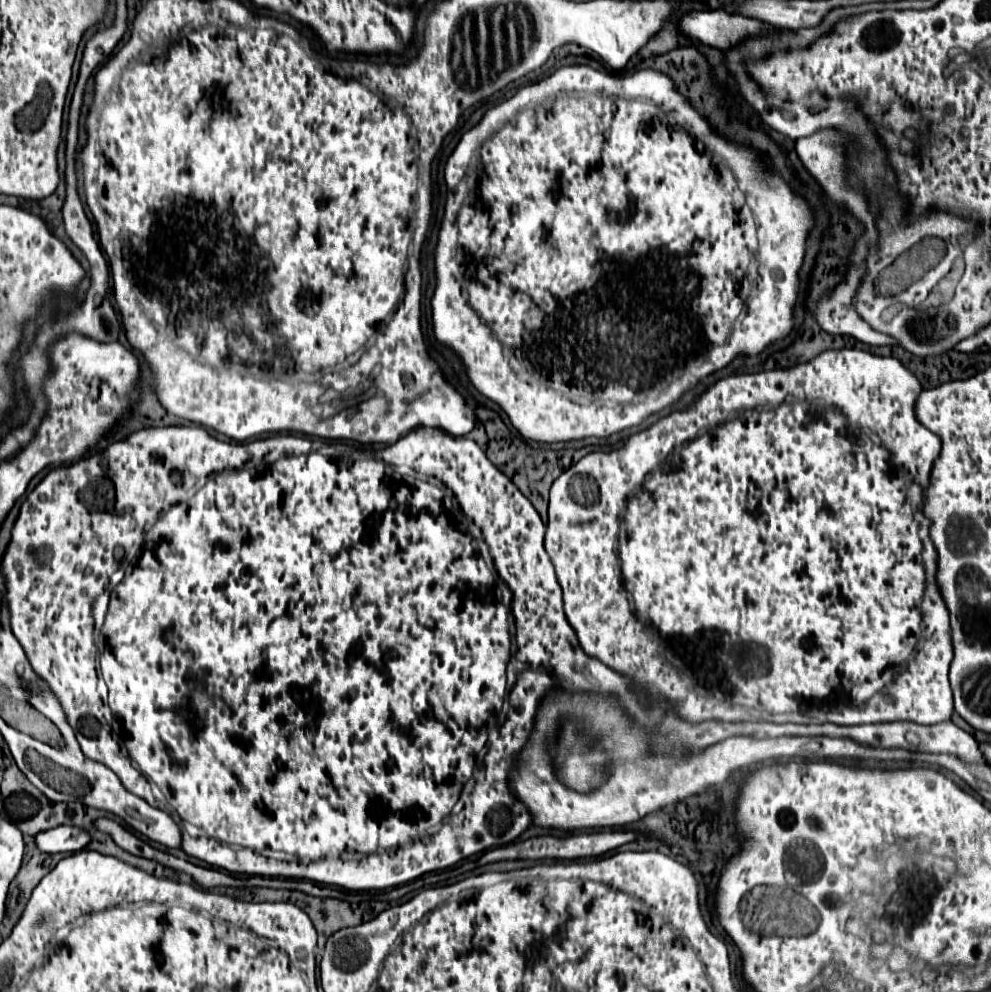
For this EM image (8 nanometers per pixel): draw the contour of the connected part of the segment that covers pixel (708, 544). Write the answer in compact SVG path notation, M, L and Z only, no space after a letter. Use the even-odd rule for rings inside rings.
M829 349L829 351L823 351L819 353L815 359L807 361L807 363L799 363L791 369L773 369L773 371L761 371L761 373L745 373L745 375L731 375L731 377L725 377L725 379L719 379L715 385L707 387L701 395L695 397L695 401L683 409L683 411L673 411L669 413L667 417L661 417L657 423L653 423L651 427L635 433L629 437L629 441L615 449L615 451L609 451L609 453L603 453L603 451L597 451L597 453L589 453L585 455L579 463L575 463L573 467L569 467L561 477L555 479L553 487L551 487L551 501L549 501L549 521L547 521L547 533L545 533L545 551L549 553L551 557L551 563L555 567L555 573L557 573L557 581L563 589L563 603L565 603L565 615L567 615L567 621L569 625L575 629L577 637L579 637L579 645L581 649L599 659L601 663L609 665L613 671L617 671L619 675L625 675L631 679L629 687L633 689L633 693L637 695L639 703L643 707L651 707L655 703L659 703L659 699L655 697L665 697L663 701L669 701L673 705L673 711L677 717L681 717L683 721L691 723L691 725L697 725L697 723L703 723L703 721L729 721L729 723L743 723L743 721L767 721L772 723L800 723L800 724L823 724L827 721L833 721L838 725L865 725L865 723L893 723L893 721L911 721L911 723L943 723L943 721L949 721L951 715L953 715L953 695L951 695L951 687L949 687L949 663L953 659L953 647L951 647L951 627L949 622L949 611L945 607L945 601L941 597L941 593L936 581L937 573L937 552L932 540L930 539L929 529L931 526L931 520L926 518L922 511L918 513L924 505L923 491L929 486L931 469L933 469L933 461L939 457L941 453L941 439L927 431L927 427L923 427L917 417L915 417L915 403L917 403L917 395L923 391L923 385L919 383L919 379L895 357L879 357L879 355L873 355L869 351L863 351L863 349ZM813 399L823 399L827 403L813 403ZM729 415L735 415L731 421L727 421ZM865 431L873 431L877 433L877 437L883 441L883 445L891 451L893 455L893 461L891 461L891 455L889 451L885 451L885 447L881 447L881 443L875 443L867 437ZM653 479L659 479L659 481L665 481L667 487L661 487L655 491L653 487ZM749 643L755 643L757 647L765 649L765 651L743 651L747 649Z

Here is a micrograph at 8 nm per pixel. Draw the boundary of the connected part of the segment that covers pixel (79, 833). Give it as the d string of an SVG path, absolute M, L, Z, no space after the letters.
M61 825L49 831L41 831L35 837L35 845L43 853L73 853L79 849L85 849L89 843L89 833L79 827Z

